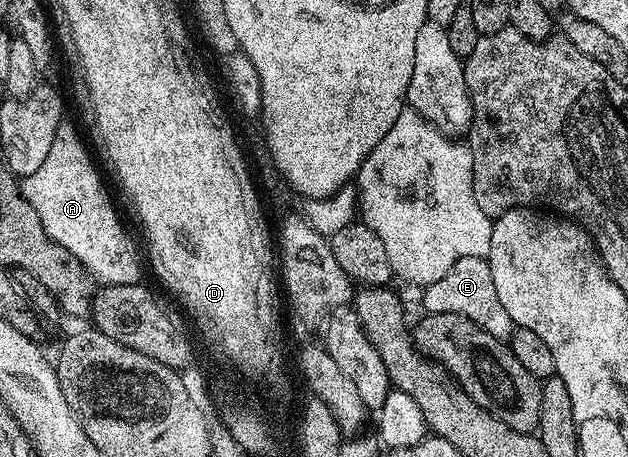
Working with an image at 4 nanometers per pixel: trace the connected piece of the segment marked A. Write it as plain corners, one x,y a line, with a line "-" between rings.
68,123
61,124
54,147
50,147
50,155
46,155
42,167
38,167
34,175
23,178
22,192
30,207
38,211
46,235
50,235
54,243
62,243
101,286
141,284
136,245
128,238
116,214
112,197
104,190
104,181
87,147

